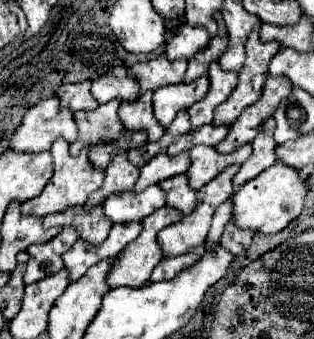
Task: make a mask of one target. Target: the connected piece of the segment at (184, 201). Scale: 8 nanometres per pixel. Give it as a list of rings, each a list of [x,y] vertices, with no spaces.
[[[186,174],[172,176],[164,182],[158,184],[166,192],[166,206],[172,206],[178,210],[180,218],[186,218],[194,210],[194,200],[196,192],[188,188],[188,178]]]

